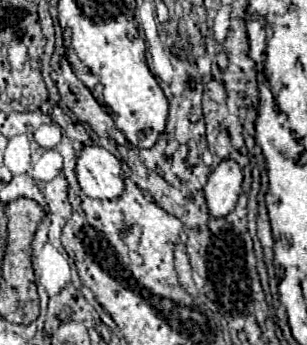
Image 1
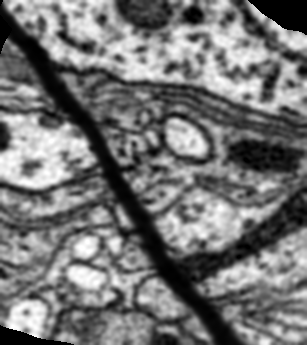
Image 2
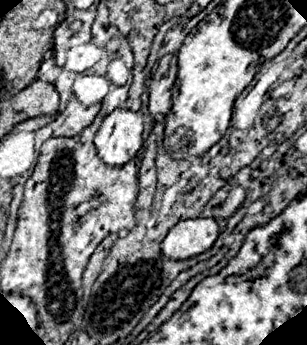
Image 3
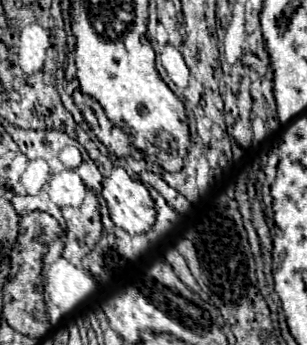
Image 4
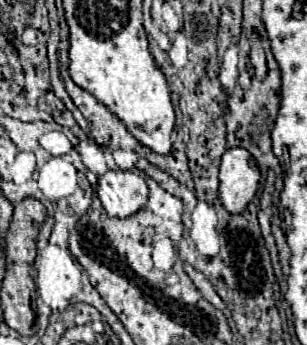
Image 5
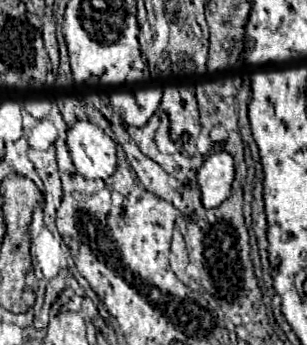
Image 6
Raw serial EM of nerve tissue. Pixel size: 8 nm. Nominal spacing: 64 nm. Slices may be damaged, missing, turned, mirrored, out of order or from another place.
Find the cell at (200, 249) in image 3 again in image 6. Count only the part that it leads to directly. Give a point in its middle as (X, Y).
(216, 178)

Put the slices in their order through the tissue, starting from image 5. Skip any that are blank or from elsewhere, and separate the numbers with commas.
5, 4, 3, 1, 6, 2

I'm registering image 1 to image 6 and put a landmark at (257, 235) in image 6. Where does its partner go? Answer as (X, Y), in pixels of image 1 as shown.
(259, 246)

